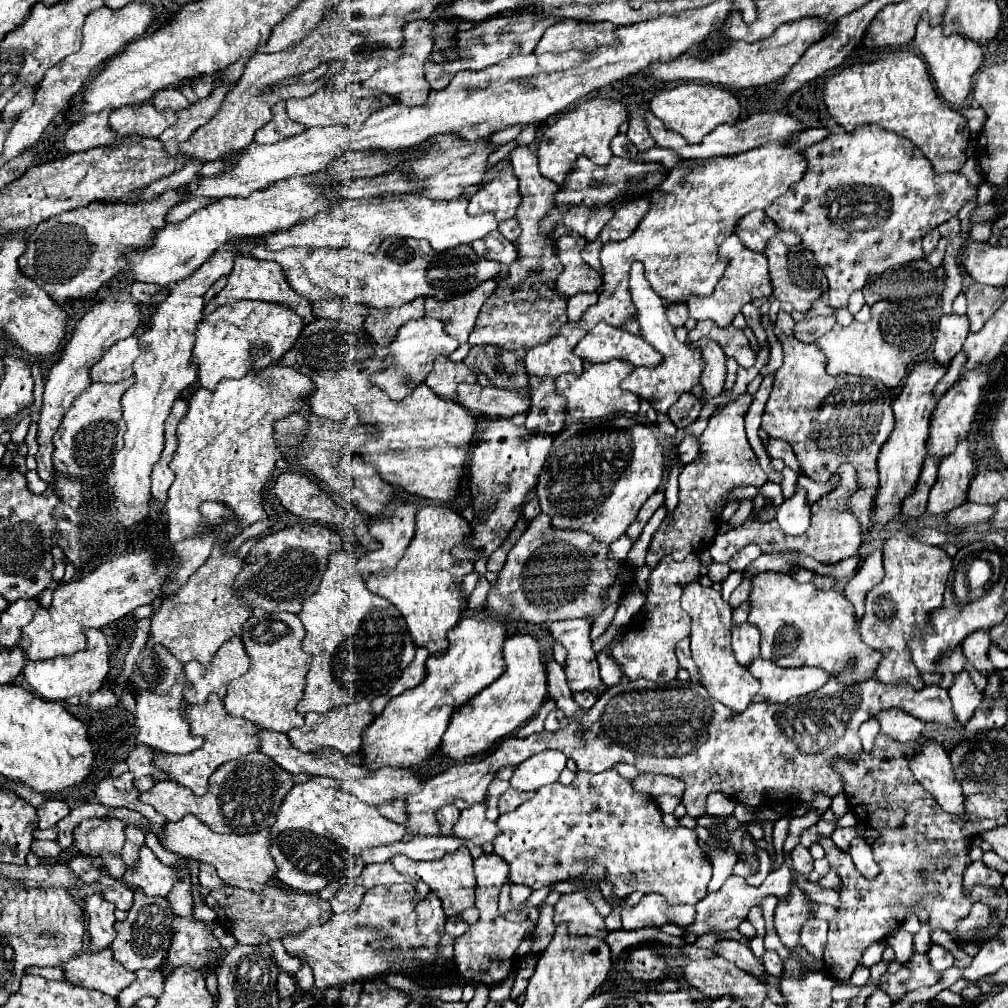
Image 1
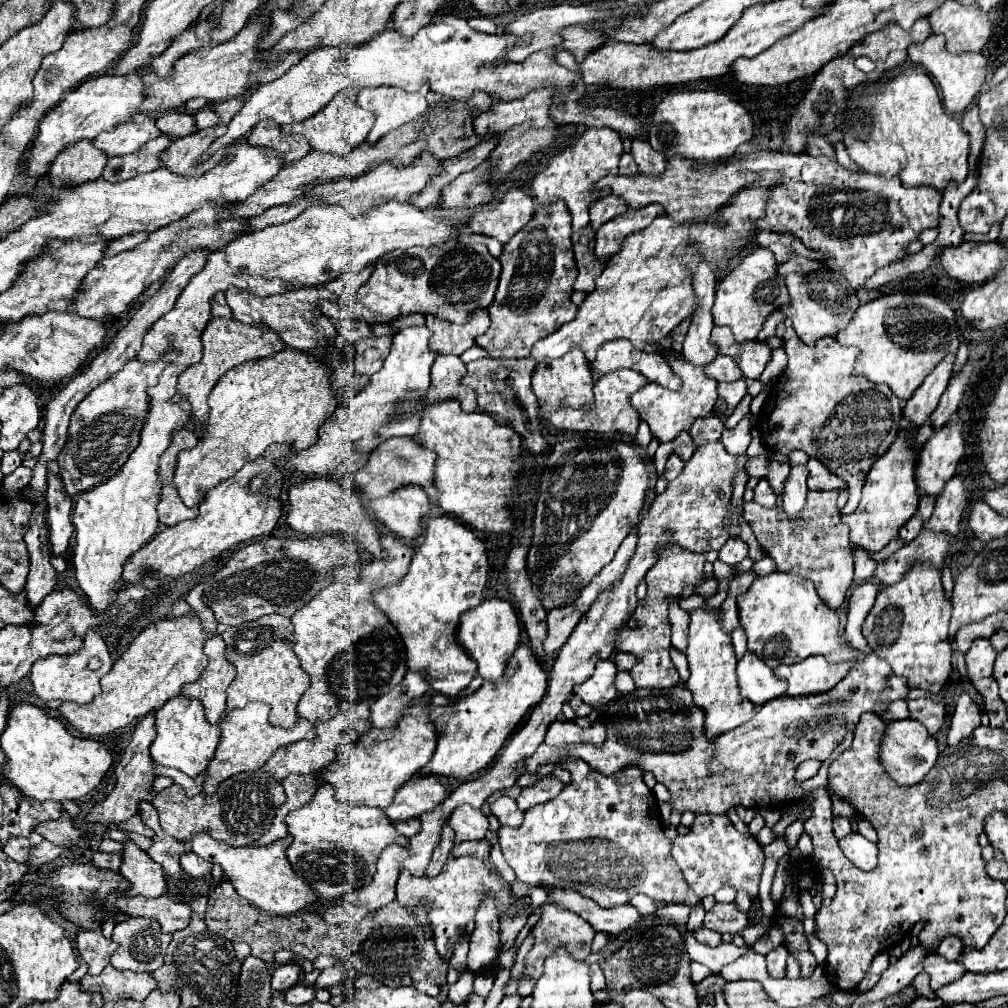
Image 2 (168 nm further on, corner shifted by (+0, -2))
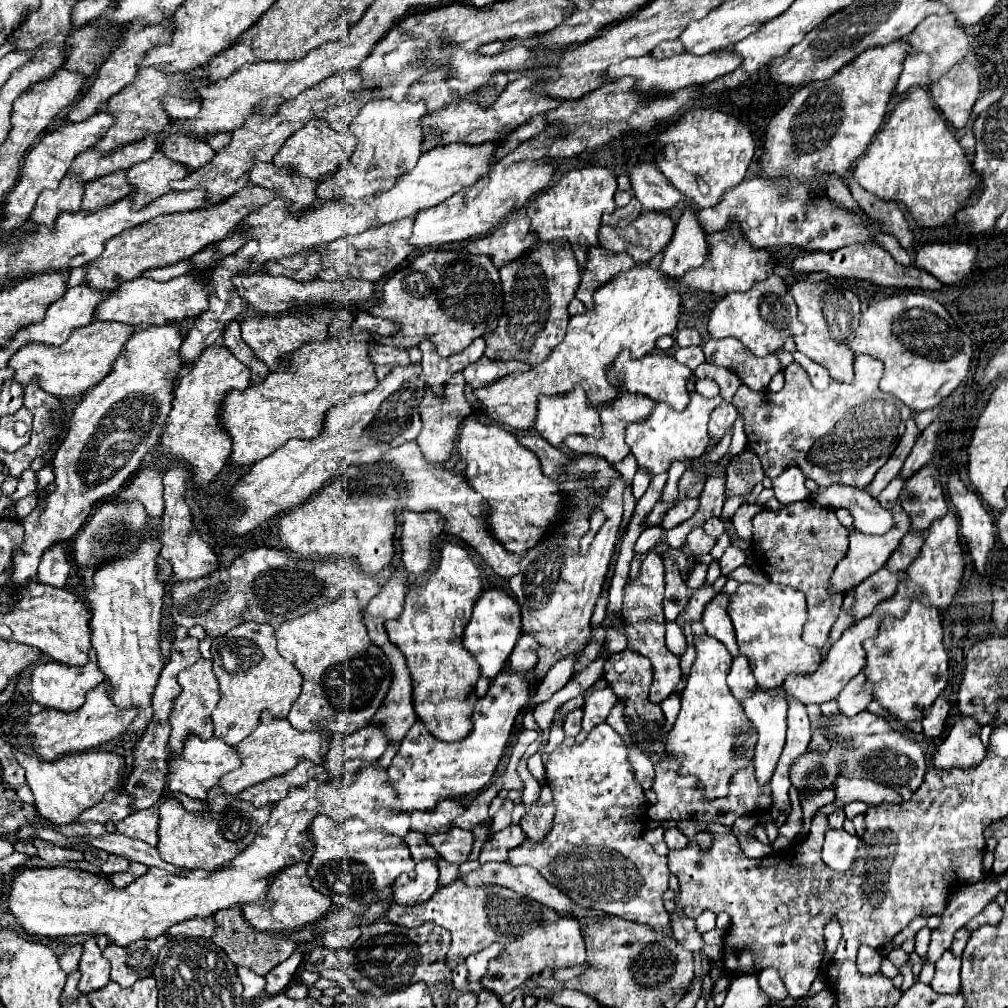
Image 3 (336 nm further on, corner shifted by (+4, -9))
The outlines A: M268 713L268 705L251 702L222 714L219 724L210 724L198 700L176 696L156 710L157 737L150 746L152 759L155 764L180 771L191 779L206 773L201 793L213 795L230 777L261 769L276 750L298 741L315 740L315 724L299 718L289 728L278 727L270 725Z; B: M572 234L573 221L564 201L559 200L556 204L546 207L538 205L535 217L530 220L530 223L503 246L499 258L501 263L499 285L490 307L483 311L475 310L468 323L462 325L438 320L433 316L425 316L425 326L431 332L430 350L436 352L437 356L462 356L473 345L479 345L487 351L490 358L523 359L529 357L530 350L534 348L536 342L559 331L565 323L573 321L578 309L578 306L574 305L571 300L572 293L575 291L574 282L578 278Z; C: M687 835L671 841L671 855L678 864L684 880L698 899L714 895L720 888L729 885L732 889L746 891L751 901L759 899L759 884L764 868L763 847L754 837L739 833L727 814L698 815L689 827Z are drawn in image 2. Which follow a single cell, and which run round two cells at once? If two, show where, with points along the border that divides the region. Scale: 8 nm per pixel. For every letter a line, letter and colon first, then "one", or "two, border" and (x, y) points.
A: two, border (219, 724), (221, 735), (214, 755), (207, 764), (206, 772)
B: two, border (487, 308), (490, 324), (485, 332), (475, 340), (476, 344)
C: one

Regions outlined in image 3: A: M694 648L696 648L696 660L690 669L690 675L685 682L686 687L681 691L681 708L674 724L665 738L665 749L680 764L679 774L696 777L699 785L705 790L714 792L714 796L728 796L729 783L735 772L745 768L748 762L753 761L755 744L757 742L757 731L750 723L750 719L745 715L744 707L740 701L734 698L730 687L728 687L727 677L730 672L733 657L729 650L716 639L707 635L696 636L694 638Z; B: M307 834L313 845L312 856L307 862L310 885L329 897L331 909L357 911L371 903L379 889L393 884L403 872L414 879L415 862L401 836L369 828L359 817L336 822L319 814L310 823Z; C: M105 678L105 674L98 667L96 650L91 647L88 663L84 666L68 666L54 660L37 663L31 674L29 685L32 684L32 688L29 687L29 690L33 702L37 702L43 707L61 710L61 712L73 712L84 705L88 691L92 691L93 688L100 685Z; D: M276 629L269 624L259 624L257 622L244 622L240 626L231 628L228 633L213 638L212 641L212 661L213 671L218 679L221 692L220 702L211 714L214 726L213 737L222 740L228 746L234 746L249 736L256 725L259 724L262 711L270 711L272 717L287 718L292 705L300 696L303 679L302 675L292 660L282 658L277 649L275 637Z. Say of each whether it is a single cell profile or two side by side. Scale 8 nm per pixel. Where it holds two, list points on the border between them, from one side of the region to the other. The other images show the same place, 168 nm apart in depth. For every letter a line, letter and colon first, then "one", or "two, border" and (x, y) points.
A: one
B: one
C: one
D: one

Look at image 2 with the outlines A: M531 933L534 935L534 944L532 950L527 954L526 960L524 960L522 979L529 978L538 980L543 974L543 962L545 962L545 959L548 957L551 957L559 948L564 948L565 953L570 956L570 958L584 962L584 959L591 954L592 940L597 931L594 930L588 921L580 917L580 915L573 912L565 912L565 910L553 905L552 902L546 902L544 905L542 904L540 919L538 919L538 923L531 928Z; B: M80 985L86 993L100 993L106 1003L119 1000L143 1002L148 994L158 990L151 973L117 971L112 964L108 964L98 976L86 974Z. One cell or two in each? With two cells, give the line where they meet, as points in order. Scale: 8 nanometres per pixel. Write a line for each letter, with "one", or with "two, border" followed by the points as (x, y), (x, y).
A: one
B: one

